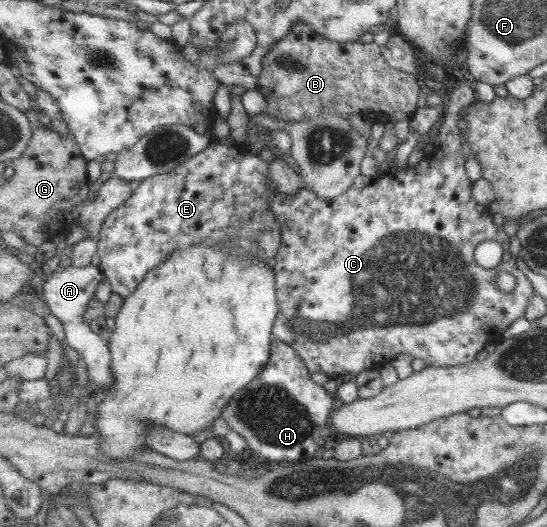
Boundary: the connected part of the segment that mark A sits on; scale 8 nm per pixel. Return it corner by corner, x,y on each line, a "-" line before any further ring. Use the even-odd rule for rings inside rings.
69,265
67,268
58,268
55,273
45,275
43,284
43,299
50,307
50,311
61,323
65,329
65,339
67,345
73,348
85,361
89,379
97,383
104,393
110,392
110,387
114,384
114,375
112,372
113,356
109,342
101,335
91,331
91,327
86,321
86,309
89,302
97,297
99,285
106,280
101,269
95,265
85,267
74,267

